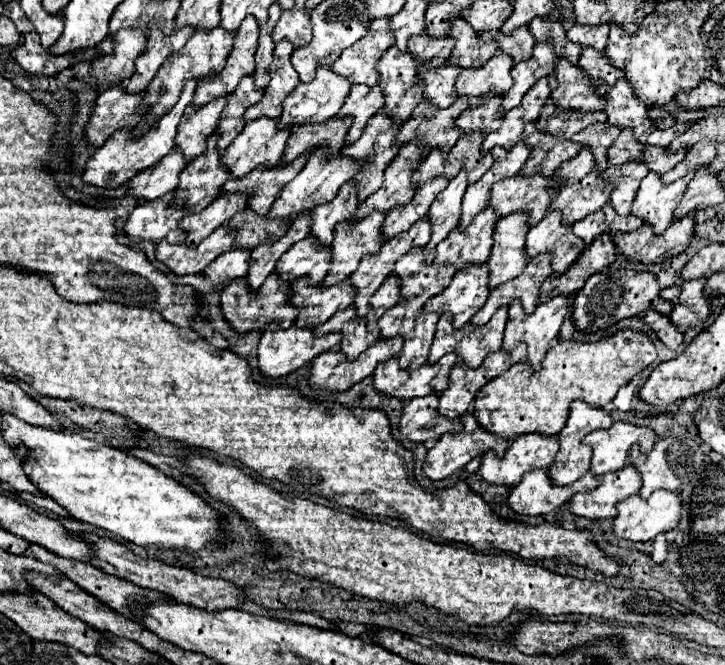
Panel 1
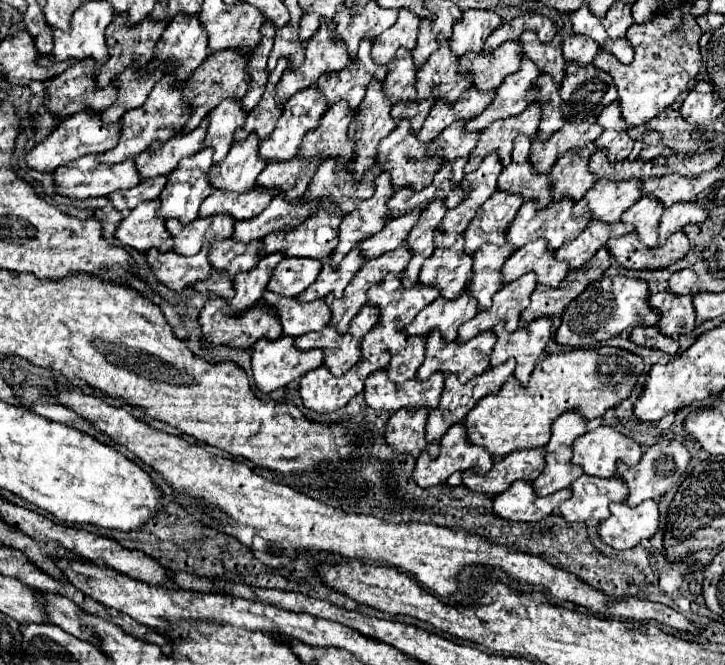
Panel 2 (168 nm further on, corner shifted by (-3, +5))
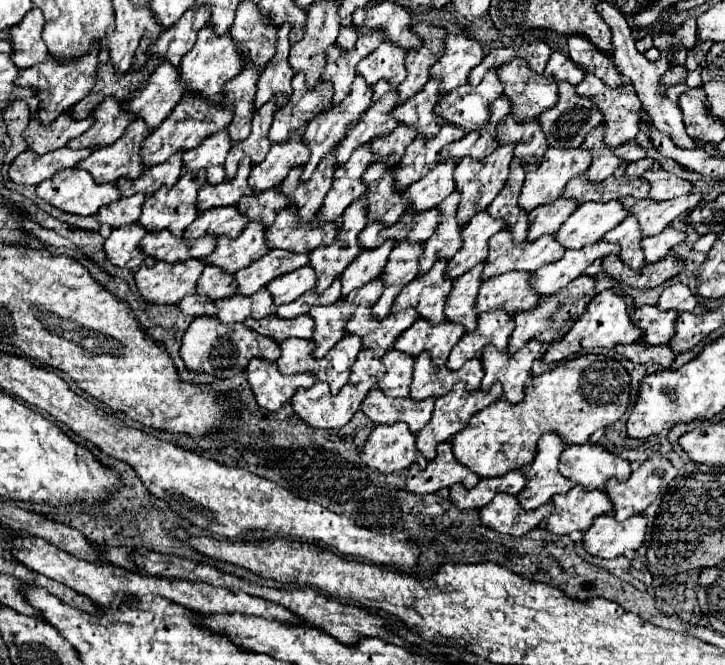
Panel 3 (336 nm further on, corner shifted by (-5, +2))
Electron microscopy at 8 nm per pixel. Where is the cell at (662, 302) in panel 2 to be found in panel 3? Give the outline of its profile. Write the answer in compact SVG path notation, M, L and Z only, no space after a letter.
M645 305L633 311L633 323L643 331L643 341L649 345L667 345L669 337L673 337L675 319L675 313L659 311L655 305Z

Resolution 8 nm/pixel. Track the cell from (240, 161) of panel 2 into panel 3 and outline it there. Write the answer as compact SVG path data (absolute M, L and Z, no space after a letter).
M243 157L239 163L237 177L233 181L223 181L221 185L203 185L197 193L197 211L203 213L213 207L229 207L235 205L243 195L249 195L251 189L247 185L251 165L249 157Z

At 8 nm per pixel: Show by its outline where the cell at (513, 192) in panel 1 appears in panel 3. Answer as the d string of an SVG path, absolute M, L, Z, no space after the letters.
M485 211L477 213L469 225L463 227L461 231L461 249L455 253L453 259L447 261L447 269L445 275L447 279L457 279L459 275L467 273L469 269L473 269L475 265L485 261L485 245L489 241L491 235L495 235L497 231L501 231L505 227L503 221L497 221L493 217L489 217Z

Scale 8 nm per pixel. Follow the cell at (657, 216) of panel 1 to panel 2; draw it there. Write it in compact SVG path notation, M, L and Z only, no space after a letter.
M645 194L637 204L633 204L629 210L623 212L621 220L635 226L637 236L645 246L657 246L659 220L663 212L665 212L663 202L651 194Z

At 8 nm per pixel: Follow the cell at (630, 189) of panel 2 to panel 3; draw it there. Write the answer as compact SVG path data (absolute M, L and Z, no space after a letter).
M619 201L609 203L585 203L579 205L561 229L555 233L555 239L565 249L581 249L589 243L597 243L607 231L617 227L627 217Z

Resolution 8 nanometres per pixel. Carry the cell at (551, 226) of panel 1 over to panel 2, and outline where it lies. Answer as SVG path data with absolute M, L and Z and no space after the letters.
M537 238L527 242L521 250L517 250L503 264L503 282L513 282L521 278L525 272L537 272L537 282L545 286L559 286L559 282L567 274L567 260L557 260L555 250L547 248L545 238Z

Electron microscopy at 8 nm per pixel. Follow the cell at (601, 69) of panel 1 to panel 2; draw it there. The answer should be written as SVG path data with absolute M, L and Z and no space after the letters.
M569 60L561 94L567 120L595 122L599 110L617 98L617 86L609 72L603 72L593 64L577 64L575 60Z

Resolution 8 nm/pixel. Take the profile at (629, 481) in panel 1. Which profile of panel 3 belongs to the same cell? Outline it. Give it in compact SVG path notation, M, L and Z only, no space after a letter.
M575 485L569 493L553 495L553 513L543 519L549 533L569 535L571 531L589 529L597 515L611 511L611 501L605 491L587 491Z

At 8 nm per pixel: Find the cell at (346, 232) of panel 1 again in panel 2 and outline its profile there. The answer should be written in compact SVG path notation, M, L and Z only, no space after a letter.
M355 246L341 262L341 266L333 268L331 262L323 260L323 270L319 274L319 278L299 296L299 300L303 302L311 302L317 298L325 298L329 292L333 292L335 296L343 294L343 288L349 284L349 280L355 276L355 272L367 262L361 254L359 254L359 246Z

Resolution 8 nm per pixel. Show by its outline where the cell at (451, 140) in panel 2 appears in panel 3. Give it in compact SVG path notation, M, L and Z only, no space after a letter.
M457 161L437 163L421 181L413 183L409 189L403 191L403 197L409 203L409 213L421 213L433 209L439 201L449 197L455 191L453 185L453 169Z

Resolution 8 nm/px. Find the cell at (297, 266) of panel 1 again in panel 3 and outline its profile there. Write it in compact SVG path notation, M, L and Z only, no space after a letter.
M305 265L305 267L299 267L291 273L285 273L277 279L273 279L267 285L267 289L269 289L275 305L285 305L285 303L291 303L297 297L301 297L305 291L313 289L315 281L317 281L317 277L313 275L313 269L309 269L309 265Z

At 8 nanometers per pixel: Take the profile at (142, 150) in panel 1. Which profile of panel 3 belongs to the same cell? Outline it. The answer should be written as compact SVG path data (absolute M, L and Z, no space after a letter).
M79 167L63 169L53 179L37 185L37 197L73 215L95 215L99 207L119 199L117 185L93 185L93 177Z

